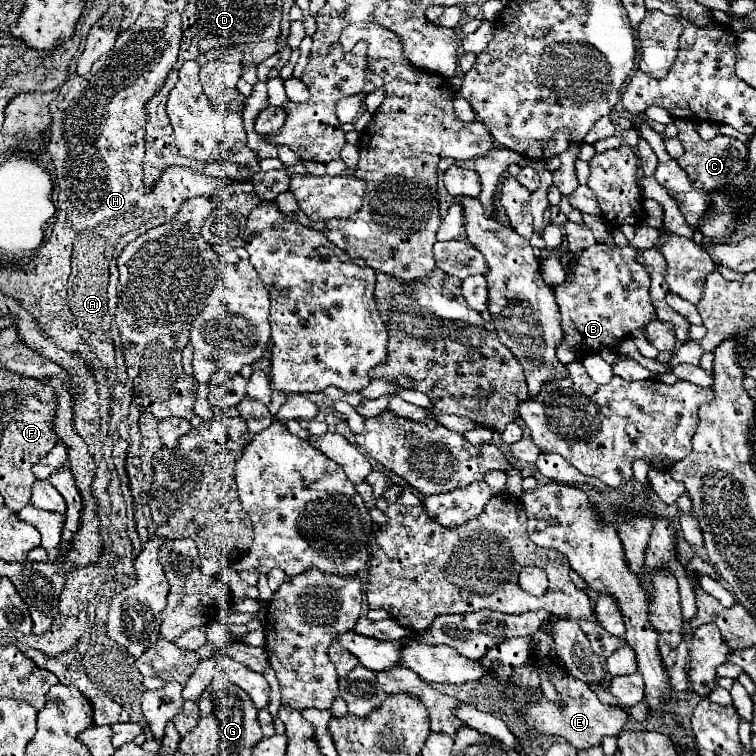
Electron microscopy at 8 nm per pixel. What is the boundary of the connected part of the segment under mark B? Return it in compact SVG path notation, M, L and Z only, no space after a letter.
M593 244L575 258L573 280L555 286L555 298L561 310L563 340L557 346L557 358L569 364L581 356L597 354L605 348L631 336L633 330L643 330L657 318L655 306L649 298L647 268L637 262L637 248Z

